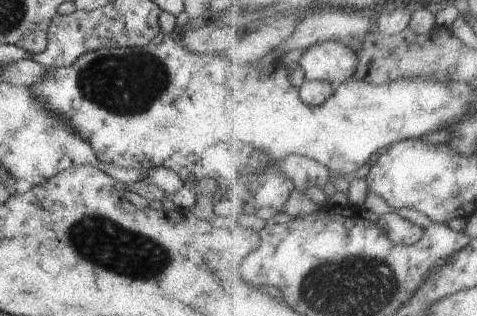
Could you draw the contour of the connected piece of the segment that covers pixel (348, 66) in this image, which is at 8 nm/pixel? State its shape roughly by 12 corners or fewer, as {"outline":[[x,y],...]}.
{"outline":[[336,39],[311,46],[300,64],[308,80],[340,85],[361,58]]}

